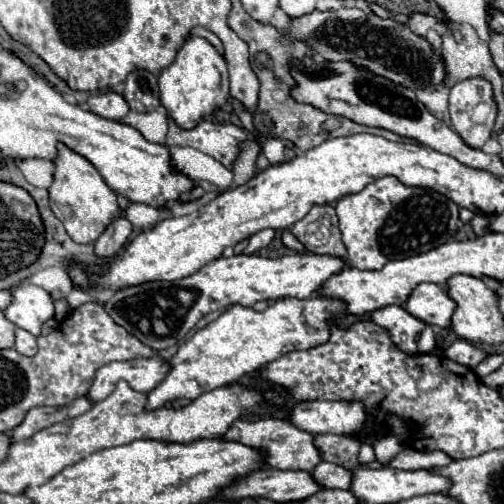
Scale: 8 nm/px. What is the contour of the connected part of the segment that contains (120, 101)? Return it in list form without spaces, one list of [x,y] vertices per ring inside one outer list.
[[[100,92],[88,98],[88,108],[108,120],[118,120],[122,116],[128,114],[128,104],[124,102],[124,98],[116,92]]]

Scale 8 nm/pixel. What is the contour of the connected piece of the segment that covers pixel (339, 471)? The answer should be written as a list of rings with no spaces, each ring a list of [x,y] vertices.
[[[320,462],[320,466],[316,466],[312,476],[324,488],[348,490],[352,486],[352,470],[346,470],[346,468],[338,466],[338,464],[332,464],[332,462]]]

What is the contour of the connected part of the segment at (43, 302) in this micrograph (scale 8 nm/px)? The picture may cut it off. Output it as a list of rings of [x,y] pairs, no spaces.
[[[20,284],[14,290],[14,302],[4,310],[4,314],[18,328],[40,336],[42,324],[54,318],[54,302],[46,290],[34,284]]]

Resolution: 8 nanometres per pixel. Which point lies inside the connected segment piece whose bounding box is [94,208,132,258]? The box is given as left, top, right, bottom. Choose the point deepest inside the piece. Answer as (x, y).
(114, 237)

